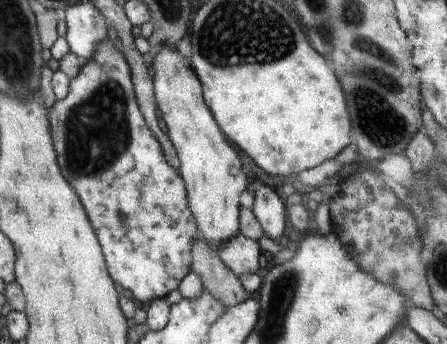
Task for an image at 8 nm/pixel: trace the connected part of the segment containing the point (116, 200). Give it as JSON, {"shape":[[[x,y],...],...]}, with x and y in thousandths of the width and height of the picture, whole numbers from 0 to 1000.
{"shape":[[[230,116],[199,174],[186,177],[179,212],[157,233],[154,267],[145,285],[125,291],[112,320],[114,384],[123,384],[123,430],[132,430],[132,477],[141,477],[141,500],[150,500],[150,523],[168,535],[168,552],[177,558],[177,581],[186,581],[186,599],[195,605],[195,622],[204,628],[204,651],[213,651],[213,674],[221,674],[221,698],[230,698],[230,733],[239,733],[239,779],[248,779],[248,802],[257,802],[257,826],[289,843],[295,866],[313,878],[342,878],[347,869],[374,863],[396,843],[405,814],[427,785],[427,698],[441,686],[443,645],[425,610],[423,570],[416,558],[414,529],[405,529],[400,500],[391,500],[378,471],[369,465],[356,410],[342,395],[329,366],[315,317],[302,279],[298,212],[291,203],[280,157],[262,145],[262,119]]]}

